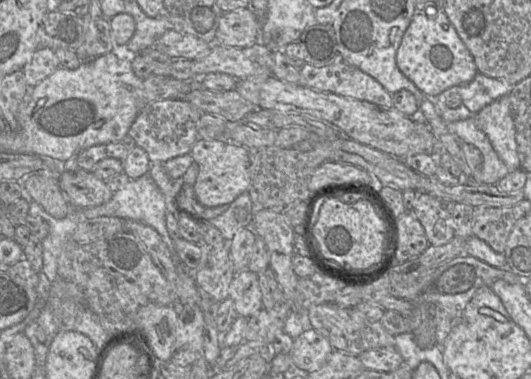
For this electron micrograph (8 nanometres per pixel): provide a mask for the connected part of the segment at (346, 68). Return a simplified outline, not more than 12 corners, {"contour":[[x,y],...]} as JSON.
{"contour":[[340,54],[300,68],[304,86],[393,108],[392,95]]}

